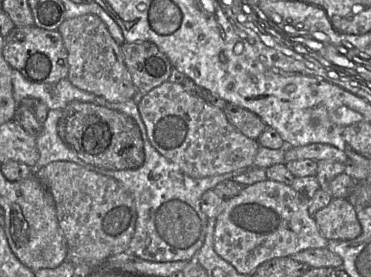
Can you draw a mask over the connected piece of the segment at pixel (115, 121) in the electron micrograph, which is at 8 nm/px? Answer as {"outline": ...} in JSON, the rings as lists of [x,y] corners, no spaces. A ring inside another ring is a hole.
{"outline":[[[72,101],[58,120],[58,135],[64,144],[84,162],[108,170],[129,170],[142,166],[145,160],[140,129],[133,118],[119,111],[93,103]]]}

